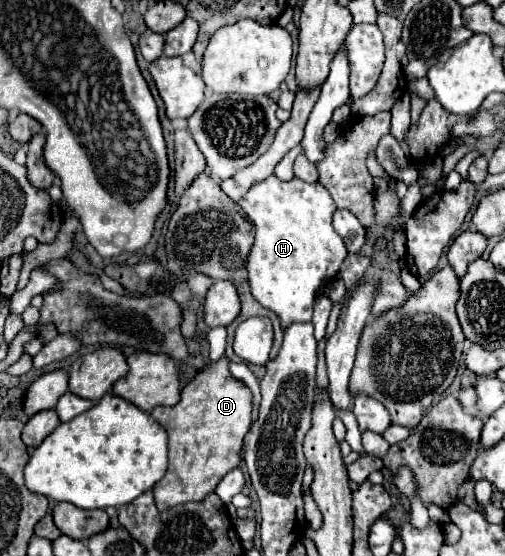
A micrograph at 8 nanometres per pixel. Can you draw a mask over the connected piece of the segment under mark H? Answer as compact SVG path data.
M269 176L257 184L253 184L243 198L237 200L237 204L243 208L247 218L255 226L255 244L247 258L247 272L249 272L249 286L255 300L275 312L281 320L281 328L289 328L297 322L311 322L313 304L317 298L317 292L321 286L333 276L337 276L339 266L343 264L347 256L347 248L343 244L343 238L335 232L331 218L337 210L331 194L321 184L307 184L299 178L293 178L289 182L279 180L277 176Z

